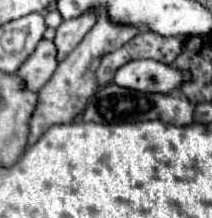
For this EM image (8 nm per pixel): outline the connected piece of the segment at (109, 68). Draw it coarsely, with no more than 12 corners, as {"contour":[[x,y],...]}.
{"contour":[[144,31],[108,53],[98,69],[98,83],[132,59],[150,57],[174,63],[184,39]]}

